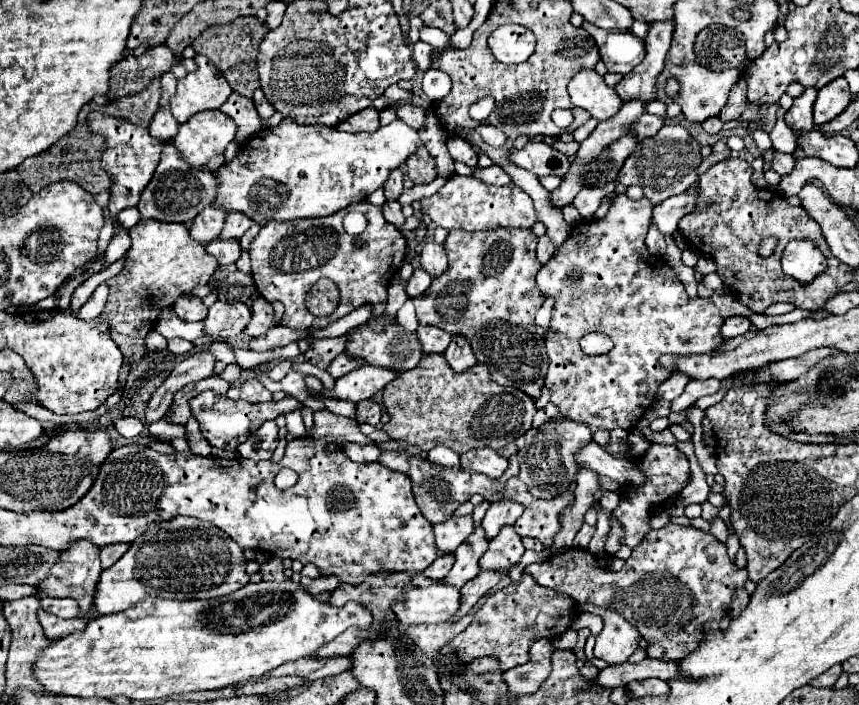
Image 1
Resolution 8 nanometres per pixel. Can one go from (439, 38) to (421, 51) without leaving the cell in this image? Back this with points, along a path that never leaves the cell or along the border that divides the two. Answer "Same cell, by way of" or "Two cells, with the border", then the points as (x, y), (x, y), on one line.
Two cells, with the border (420, 41), (423, 41), (424, 43), (429, 43), (435, 50)

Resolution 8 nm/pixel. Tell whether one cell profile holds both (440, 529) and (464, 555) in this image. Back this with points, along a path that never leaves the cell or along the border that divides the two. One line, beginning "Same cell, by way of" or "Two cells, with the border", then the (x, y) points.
Two cells, with the border (455, 552), (455, 549), (463, 541), (466, 541), (467, 537), (475, 530), (472, 514)

